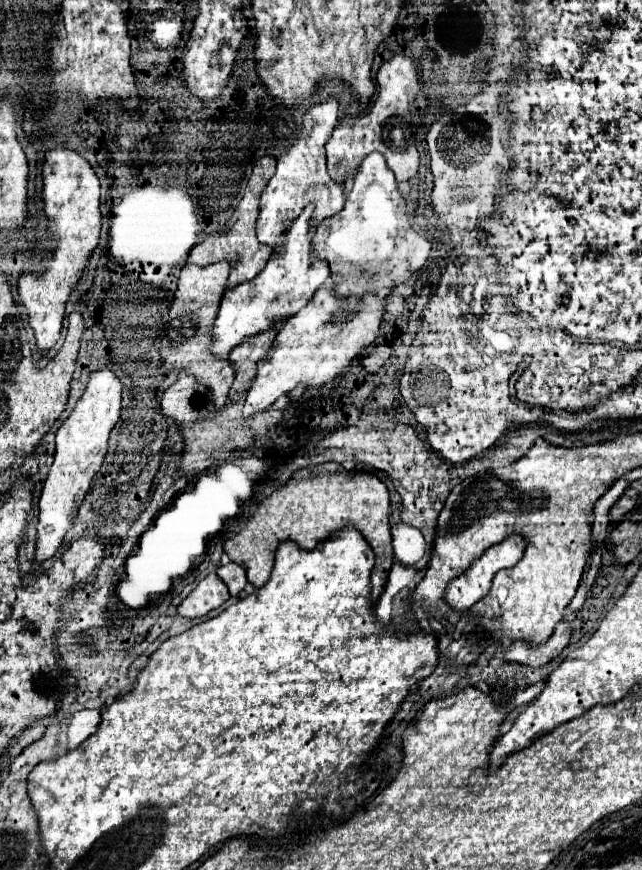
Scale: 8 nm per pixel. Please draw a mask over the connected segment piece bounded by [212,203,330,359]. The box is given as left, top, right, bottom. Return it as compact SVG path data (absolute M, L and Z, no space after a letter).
M308 203L308 207L286 229L284 251L274 253L268 265L252 281L244 281L232 289L226 289L212 331L214 333L212 353L216 357L226 359L230 355L230 349L242 343L244 337L256 335L268 329L268 325L272 325L274 321L288 319L290 315L300 311L312 299L316 289L322 283L326 283L326 279L330 277L330 267L324 259L318 259L312 253L312 227L310 227L312 213L314 203Z

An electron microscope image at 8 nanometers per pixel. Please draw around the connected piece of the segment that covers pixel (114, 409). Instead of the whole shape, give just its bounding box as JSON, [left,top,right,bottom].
[34,367,122,569]

